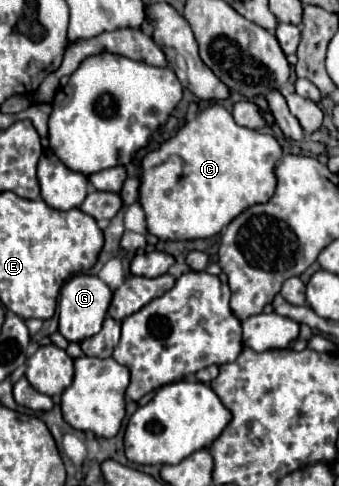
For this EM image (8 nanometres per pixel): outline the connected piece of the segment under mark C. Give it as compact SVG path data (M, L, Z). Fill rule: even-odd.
M219 103L205 107L195 119L185 125L171 139L163 141L159 149L147 153L141 161L139 203L147 217L147 231L159 239L205 239L217 235L241 211L255 203L265 203L275 191L273 167L281 159L281 145L275 137L259 133L235 123L233 115Z

